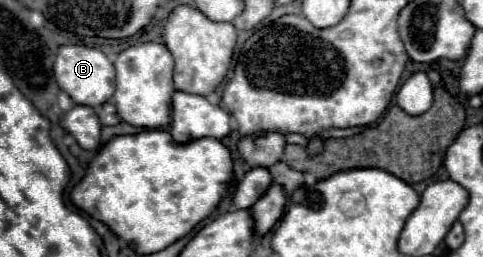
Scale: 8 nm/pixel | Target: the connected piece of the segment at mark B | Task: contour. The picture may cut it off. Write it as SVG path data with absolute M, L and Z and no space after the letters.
M63 45L57 51L57 61L53 65L53 75L57 85L79 105L99 107L107 103L115 93L115 69L107 55L95 47L85 45Z

